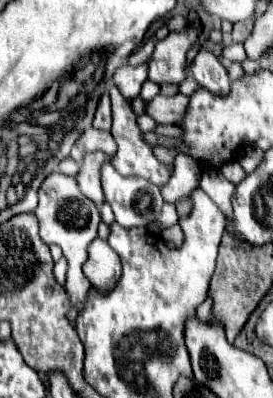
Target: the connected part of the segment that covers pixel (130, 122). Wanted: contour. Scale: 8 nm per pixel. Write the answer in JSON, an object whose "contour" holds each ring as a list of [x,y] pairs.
{"contour":[[[112,85],[108,87],[108,95],[110,95],[110,99],[112,99],[112,117],[114,117],[112,135],[114,135],[116,143],[118,143],[118,151],[116,151],[116,155],[110,159],[112,167],[114,167],[120,175],[124,175],[124,177],[132,177],[132,175],[134,175],[134,177],[148,179],[148,181],[152,181],[152,183],[158,185],[158,187],[166,185],[172,171],[170,171],[170,167],[168,167],[166,163],[162,163],[162,161],[154,155],[152,145],[148,145],[148,143],[144,141],[144,135],[142,135],[142,131],[140,131],[140,127],[138,127],[138,123],[136,123],[136,113],[134,113],[134,109],[132,109],[132,99],[124,97],[124,95],[120,93],[120,89],[118,89],[118,87],[112,87]]]}

